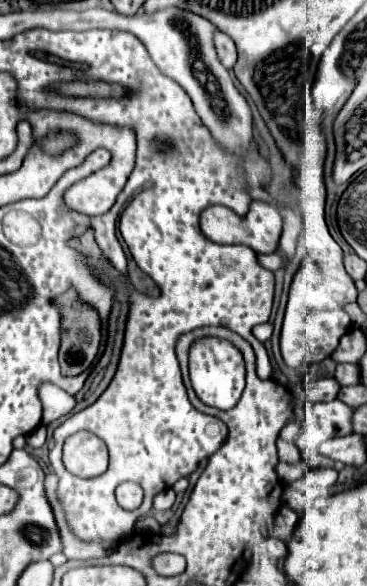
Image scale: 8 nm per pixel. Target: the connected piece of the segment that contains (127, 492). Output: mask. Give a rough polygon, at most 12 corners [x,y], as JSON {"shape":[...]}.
{"shape":[[122,483],[116,499],[124,509],[138,509],[144,491],[136,483]]}

